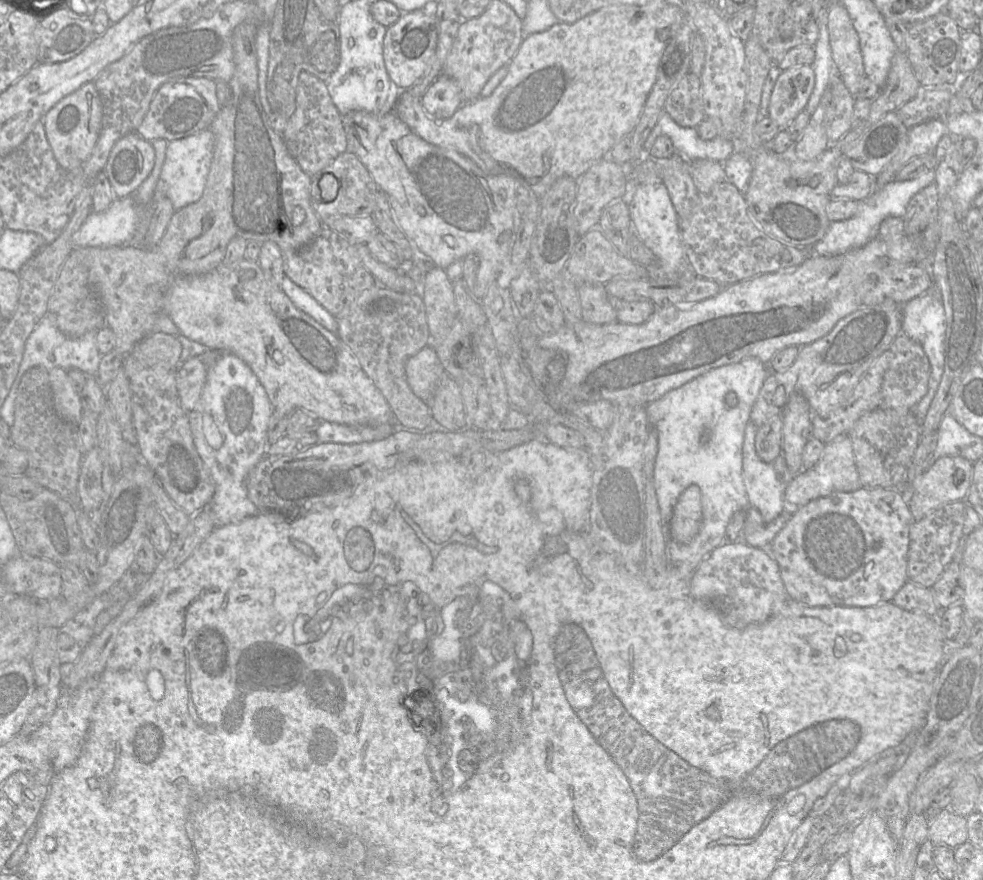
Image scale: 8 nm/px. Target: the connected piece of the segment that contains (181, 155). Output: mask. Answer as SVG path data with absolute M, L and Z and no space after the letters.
M210 129L168 142L165 161L155 188L155 198L167 197L174 211L197 202L206 186L214 150L214 135Z

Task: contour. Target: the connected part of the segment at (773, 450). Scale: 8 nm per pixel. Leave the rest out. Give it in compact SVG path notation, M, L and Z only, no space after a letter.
M773 416L758 428L755 450L765 463L774 461L782 453L782 416Z

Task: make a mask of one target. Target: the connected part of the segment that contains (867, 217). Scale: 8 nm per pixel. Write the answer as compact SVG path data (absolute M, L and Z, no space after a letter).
M935 169L926 171L912 180L890 181L883 188L873 192L868 199L862 201L857 214L852 218L831 222L825 236L810 248L811 253L820 256L835 256L865 246L871 239L878 236L880 224L884 219L890 216L903 219L911 198L934 182Z

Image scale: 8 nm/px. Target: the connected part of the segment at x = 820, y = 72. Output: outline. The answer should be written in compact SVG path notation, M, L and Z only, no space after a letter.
M827 7L823 8L815 22L819 26L818 38L813 46L815 58L812 63L812 68L815 74L815 84L805 107L805 111L807 111L810 115L818 107L822 95L827 88L830 71L833 66L835 66L829 44Z

